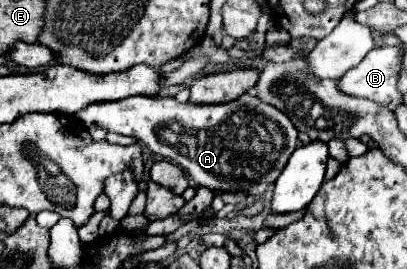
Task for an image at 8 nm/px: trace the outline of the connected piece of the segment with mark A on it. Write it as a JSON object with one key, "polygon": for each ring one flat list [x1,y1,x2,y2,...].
{"polygon":[[248,93,218,105,178,103,174,97,128,97,86,105,76,117,86,129,98,125,110,133,144,141,152,153,188,171,196,185,212,191,246,191,258,197,282,173,298,139,298,129,282,111]]}

